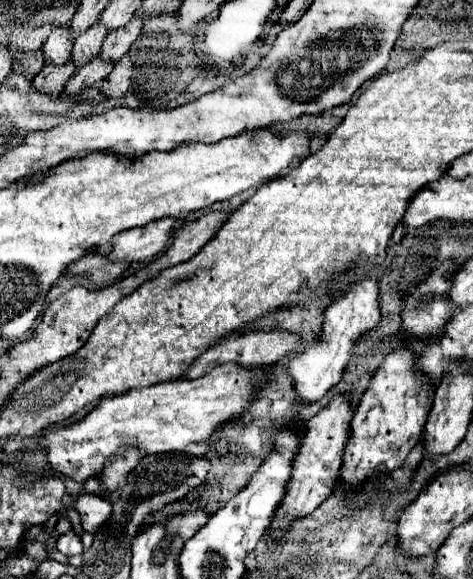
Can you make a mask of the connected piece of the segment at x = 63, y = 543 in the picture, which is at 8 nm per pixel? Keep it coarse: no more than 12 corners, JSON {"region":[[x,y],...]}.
{"region":[[75,531],[57,539],[57,549],[65,555],[81,555],[83,543]]}

